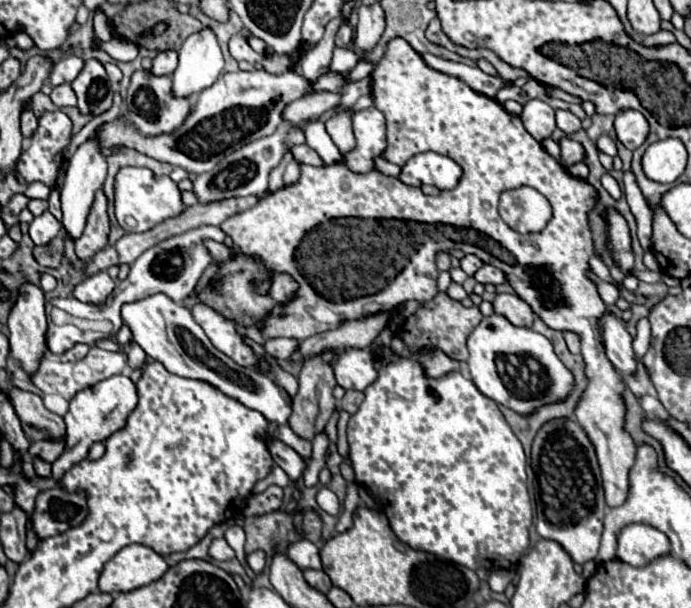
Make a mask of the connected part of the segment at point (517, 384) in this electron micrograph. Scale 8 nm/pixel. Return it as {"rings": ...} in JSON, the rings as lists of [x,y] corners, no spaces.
{"rings":[[[499,313],[481,319],[467,339],[467,349],[467,365],[475,387],[495,403],[513,409],[521,417],[529,417],[529,413],[541,405],[567,401],[575,389],[575,377],[557,357],[553,343],[533,329],[509,323]]]}

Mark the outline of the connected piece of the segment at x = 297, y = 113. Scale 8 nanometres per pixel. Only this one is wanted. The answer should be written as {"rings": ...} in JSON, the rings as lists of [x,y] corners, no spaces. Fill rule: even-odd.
{"rings":[[[311,93],[305,95],[297,101],[291,101],[285,111],[283,111],[283,119],[291,121],[291,123],[301,123],[307,119],[315,119],[319,117],[323,111],[327,111],[329,107],[337,105],[341,99],[341,95],[335,93]]]}

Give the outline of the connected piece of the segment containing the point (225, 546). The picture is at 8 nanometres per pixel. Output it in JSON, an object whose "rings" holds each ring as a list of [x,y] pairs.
{"rings":[[[221,537],[221,539],[213,539],[211,547],[209,547],[209,557],[217,559],[217,561],[225,561],[225,559],[233,559],[235,551],[229,547],[229,543]]]}

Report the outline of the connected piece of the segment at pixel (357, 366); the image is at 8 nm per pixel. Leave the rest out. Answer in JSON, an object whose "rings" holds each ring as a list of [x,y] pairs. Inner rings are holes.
{"rings":[[[391,323],[379,333],[377,339],[365,349],[351,349],[345,351],[335,363],[335,379],[343,389],[355,389],[363,391],[367,385],[377,381],[377,369],[373,367],[372,353],[379,349],[381,345],[390,343],[393,333],[389,329]],[[385,338],[385,344],[384,344]]]}

